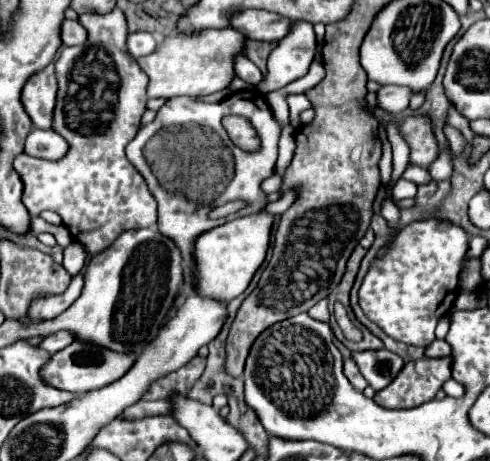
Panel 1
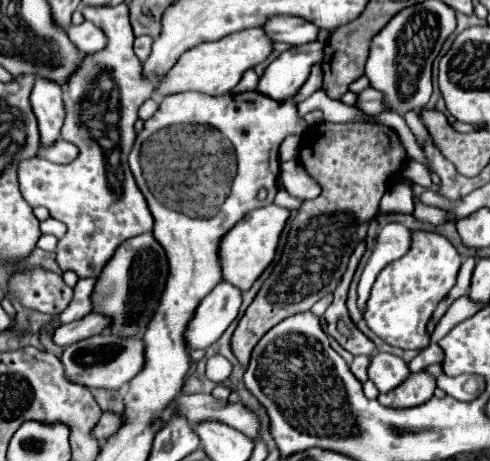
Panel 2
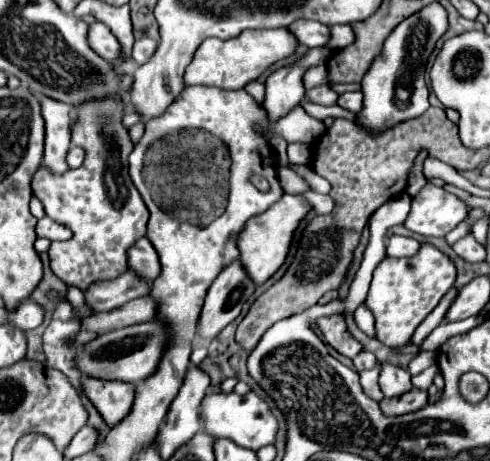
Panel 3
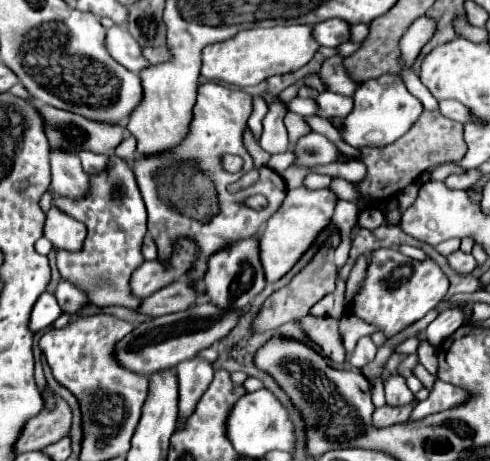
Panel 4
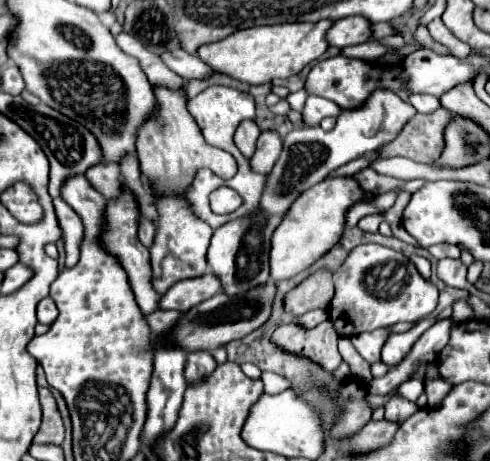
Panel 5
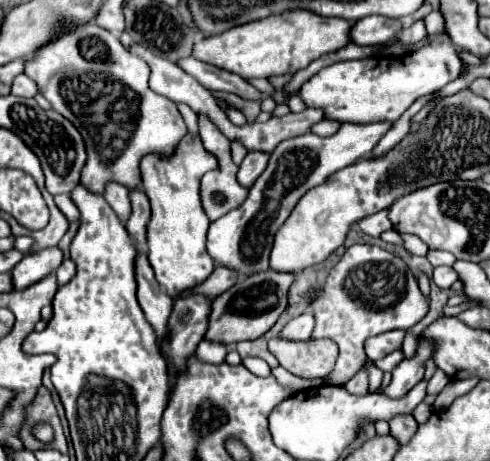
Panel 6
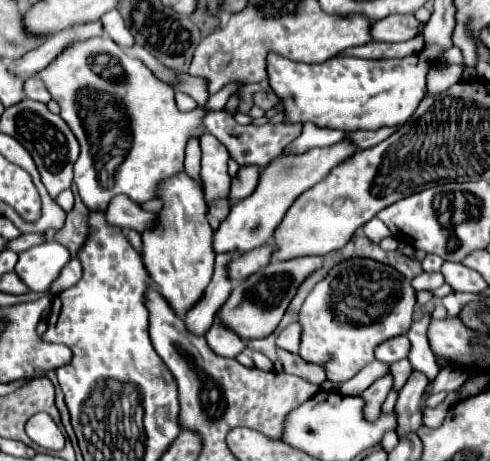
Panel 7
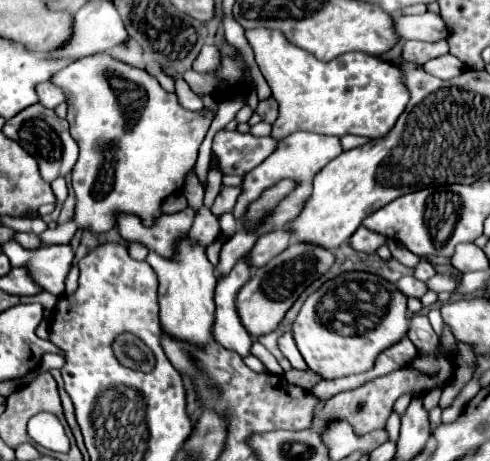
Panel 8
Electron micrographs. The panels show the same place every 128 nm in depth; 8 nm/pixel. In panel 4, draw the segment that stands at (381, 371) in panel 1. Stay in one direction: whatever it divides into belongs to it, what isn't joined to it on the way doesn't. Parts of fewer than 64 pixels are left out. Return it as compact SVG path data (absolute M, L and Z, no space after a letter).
M388 376L384 382L384 390L386 390L386 402L392 406L400 406L400 404L408 404L414 400L414 394L408 390L406 380L402 376Z

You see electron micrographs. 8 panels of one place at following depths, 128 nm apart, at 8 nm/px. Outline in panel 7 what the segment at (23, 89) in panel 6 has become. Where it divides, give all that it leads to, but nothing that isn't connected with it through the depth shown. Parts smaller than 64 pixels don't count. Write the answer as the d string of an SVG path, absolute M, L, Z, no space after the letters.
M30 76L30 78L24 80L24 96L32 98L32 100L38 100L38 102L44 102L44 104L50 100L48 90L44 88L44 84L38 76Z

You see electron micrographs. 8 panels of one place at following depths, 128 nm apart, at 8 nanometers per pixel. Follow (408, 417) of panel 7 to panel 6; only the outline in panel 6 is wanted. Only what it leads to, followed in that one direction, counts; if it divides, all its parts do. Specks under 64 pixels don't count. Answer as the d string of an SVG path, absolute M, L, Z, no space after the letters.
M424 336L418 338L418 348L412 358L404 358L394 370L392 370L392 380L388 386L380 386L380 394L390 396L390 398L400 398L408 388L418 384L424 376L424 364L430 360L436 352L436 342L434 340L424 340Z

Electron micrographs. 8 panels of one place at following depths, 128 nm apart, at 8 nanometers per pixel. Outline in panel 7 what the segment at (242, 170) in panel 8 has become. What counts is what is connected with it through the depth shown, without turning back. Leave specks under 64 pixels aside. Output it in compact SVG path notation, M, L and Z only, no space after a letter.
M208 110L204 116L204 130L214 134L230 152L230 156L240 164L256 164L260 168L264 168L266 164L270 164L272 158L276 158L280 152L284 152L284 148L296 140L296 136L300 136L302 132L302 124L264 124L264 126L240 126L232 114L228 114L226 110Z

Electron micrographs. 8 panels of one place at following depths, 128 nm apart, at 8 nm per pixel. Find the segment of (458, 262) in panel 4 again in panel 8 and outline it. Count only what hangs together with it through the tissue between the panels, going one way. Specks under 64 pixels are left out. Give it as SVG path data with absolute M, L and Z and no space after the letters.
M404 276L398 280L396 284L400 288L400 292L404 292L406 296L416 296L416 298L422 298L426 292L428 292L428 286L426 282L414 278L414 276Z

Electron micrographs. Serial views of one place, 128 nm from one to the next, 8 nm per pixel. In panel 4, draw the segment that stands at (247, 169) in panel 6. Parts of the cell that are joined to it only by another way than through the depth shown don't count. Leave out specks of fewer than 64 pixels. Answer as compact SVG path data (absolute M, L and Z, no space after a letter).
M274 98L274 102L268 104L268 114L262 120L264 132L260 136L260 146L268 154L280 154L288 150L288 134L284 126L284 116L288 114L288 104L280 98Z

